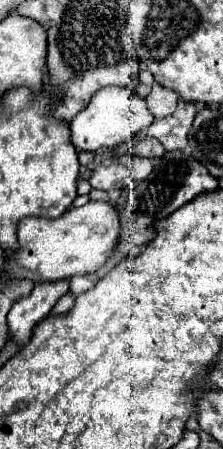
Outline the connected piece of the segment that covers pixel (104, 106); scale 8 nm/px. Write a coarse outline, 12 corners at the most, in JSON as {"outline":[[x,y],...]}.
{"outline":[[109,86],[69,124],[77,152],[115,148],[153,114],[133,90]]}

